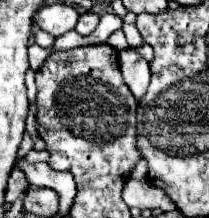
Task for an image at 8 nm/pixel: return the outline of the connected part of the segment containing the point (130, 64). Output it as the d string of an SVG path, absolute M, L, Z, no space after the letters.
M123 50L119 52L119 64L121 64L121 72L125 82L129 84L129 90L133 92L133 96L137 100L141 100L147 92L147 84L149 84L149 62L135 50Z

